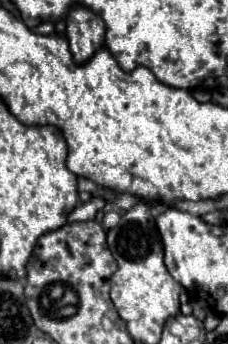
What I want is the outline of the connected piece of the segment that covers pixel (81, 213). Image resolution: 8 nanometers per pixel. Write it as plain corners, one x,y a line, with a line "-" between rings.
94,197
94,199
90,199
88,203
78,205
78,207
70,213
68,221
70,221
70,223
76,223
76,221
90,221
90,219
94,219
96,211
104,209
104,205
106,205
106,199
102,199
102,197

